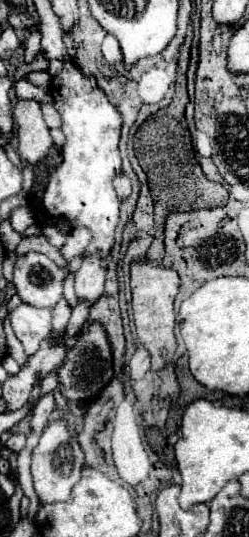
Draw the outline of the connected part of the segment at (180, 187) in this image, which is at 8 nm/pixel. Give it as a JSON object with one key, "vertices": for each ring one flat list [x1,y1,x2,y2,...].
{"vertices":[[175,89,175,97,173,97,171,105,165,109,159,109,151,117,147,117,147,121,137,129,135,141,133,141,135,155,139,159,139,165,147,173,151,197,155,203,155,229,157,231,155,231,155,239,149,247,147,257,157,263,165,257,163,239,165,239,167,215,179,213,179,211,193,211,193,209,215,209,215,207,227,205,227,201,229,201,227,189,221,183,209,181,203,175,201,165,195,159,191,133,189,133,187,121,185,121,187,103,189,103,187,89]]}

